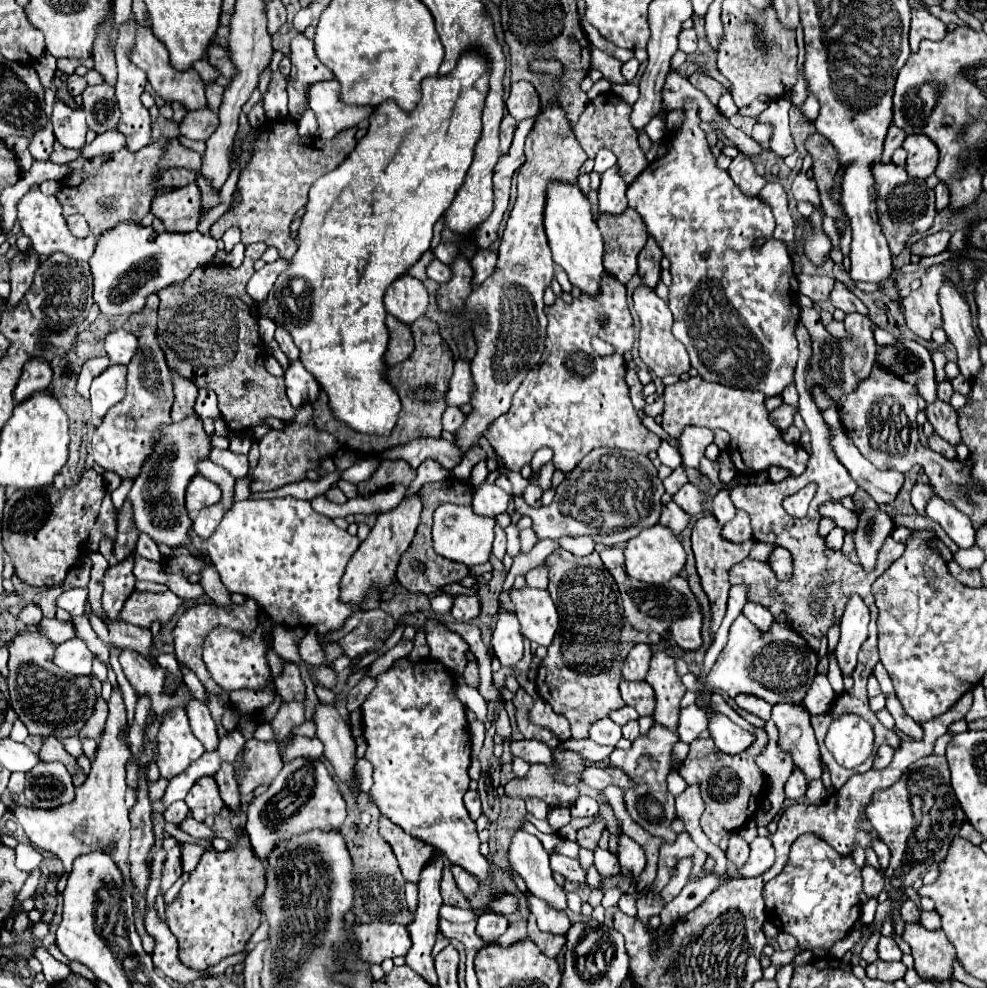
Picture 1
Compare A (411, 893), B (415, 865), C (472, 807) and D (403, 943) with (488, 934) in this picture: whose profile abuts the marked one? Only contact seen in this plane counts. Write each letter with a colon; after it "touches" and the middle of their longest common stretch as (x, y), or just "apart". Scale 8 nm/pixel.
A: apart
B: apart
C: apart
D: apart

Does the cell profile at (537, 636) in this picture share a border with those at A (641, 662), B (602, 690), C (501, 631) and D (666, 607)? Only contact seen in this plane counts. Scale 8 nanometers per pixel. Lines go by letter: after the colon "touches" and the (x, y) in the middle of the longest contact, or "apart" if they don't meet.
A: apart
B: touches (557, 614)
C: touches (519, 625)
D: apart

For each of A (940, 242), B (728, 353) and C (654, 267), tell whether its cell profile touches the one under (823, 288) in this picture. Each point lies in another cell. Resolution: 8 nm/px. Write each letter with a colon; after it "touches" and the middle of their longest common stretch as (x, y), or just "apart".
A: apart
B: touches (798, 285)
C: apart

